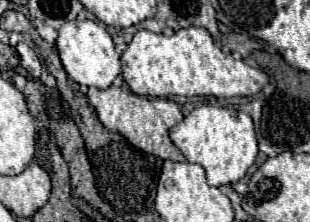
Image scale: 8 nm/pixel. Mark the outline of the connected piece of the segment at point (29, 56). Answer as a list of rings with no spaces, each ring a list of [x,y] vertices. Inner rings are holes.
[[[18,43],[16,45],[16,51],[20,55],[20,65],[32,75],[32,77],[40,77],[40,61],[38,61],[38,55],[34,53],[32,47],[28,47],[26,43]]]

